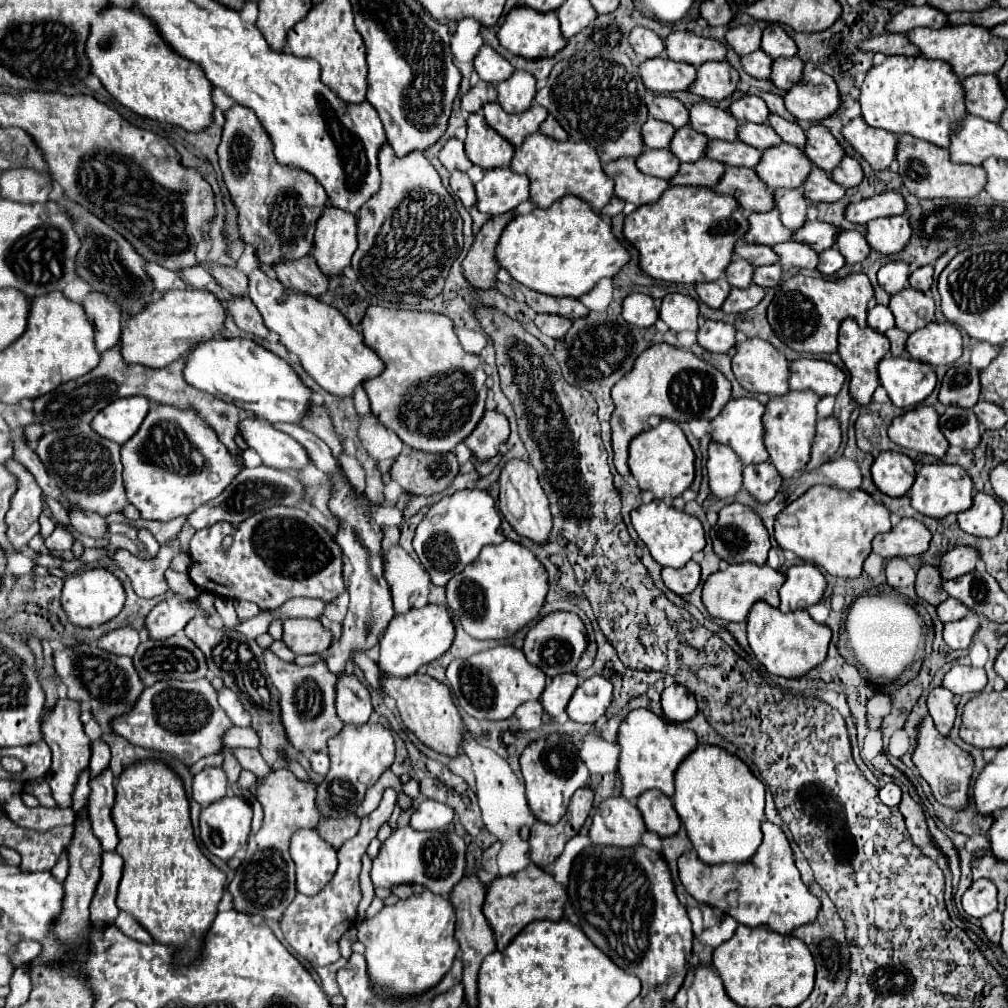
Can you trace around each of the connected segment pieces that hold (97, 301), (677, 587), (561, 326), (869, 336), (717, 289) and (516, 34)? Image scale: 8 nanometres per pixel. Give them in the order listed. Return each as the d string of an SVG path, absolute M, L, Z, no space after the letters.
M91 291L81 303L89 321L95 325L95 345L97 351L103 353L115 347L121 339L121 307L117 303L105 299L99 291Z
M689 561L685 567L681 569L671 569L671 567L663 567L663 581L665 587L671 589L673 593L685 597L689 593L695 591L695 587L699 585L701 579L701 569L695 561Z
M547 313L537 315L533 321L535 321L537 329L539 329L543 335L549 335L549 337L553 337L553 339L563 339L565 333L567 333L569 327L571 327L571 321L569 321L569 319L557 317L557 315L547 315Z
M845 319L841 323L839 329L839 355L845 363L845 367L849 369L851 375L851 383L849 383L849 391L851 397L859 403L859 405L867 405L871 401L873 391L879 387L879 375L877 375L877 363L889 353L889 339L879 333L873 331L871 327L859 327L853 319Z
M721 277L721 279L713 281L713 283L697 283L697 285L695 285L695 291L697 291L699 299L701 299L705 305L709 305L709 307L713 307L713 309L719 309L719 307L723 305L723 301L727 299L731 287L729 287L729 283Z
M519 5L511 9L497 33L497 39L501 47L511 51L513 55L521 55L525 59L539 59L539 57L553 57L557 51L561 51L567 41L559 31L559 19L555 13L539 13L525 5Z

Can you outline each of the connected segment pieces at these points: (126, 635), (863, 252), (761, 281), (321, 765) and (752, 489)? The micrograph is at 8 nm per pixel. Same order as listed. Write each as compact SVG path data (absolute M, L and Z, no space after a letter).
M119 627L103 635L97 645L109 653L133 657L139 647L139 633L133 627Z
M841 229L841 235L837 235L835 247L839 249L839 253L845 257L849 265L863 261L871 251L865 237L859 231L851 231L851 229Z
M779 263L773 265L763 265L763 267L755 267L753 273L753 283L761 285L761 287L775 287L781 283L781 275L783 275L783 267Z
M317 751L317 753L313 753L313 755L309 757L309 761L311 761L311 767L313 767L315 773L325 775L325 771L329 771L329 755L327 755L327 751Z
M771 461L747 465L743 469L743 487L761 503L767 503L777 495L781 481L783 479Z

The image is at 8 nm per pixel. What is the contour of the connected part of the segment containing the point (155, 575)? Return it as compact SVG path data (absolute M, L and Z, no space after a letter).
M176 536L171 543L160 548L159 555L151 561L137 559L127 549L115 553L113 561L127 573L133 589L139 597L161 597L169 591L163 573L171 565L171 559L181 553L181 545Z

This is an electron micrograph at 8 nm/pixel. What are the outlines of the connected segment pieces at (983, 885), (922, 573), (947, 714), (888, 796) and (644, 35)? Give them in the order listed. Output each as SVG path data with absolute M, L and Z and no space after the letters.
M989 879L975 881L963 895L963 911L981 919L997 909L997 887Z
M923 565L919 571L917 571L917 581L915 581L915 593L931 603L931 605L939 605L943 603L949 595L945 595L943 591L943 579L939 575L939 569L933 567L933 565Z
M945 687L933 689L927 697L927 707L929 707L929 715L935 721L935 729L941 735L947 735L949 729L953 727L953 721L955 721L955 715L957 715L953 693Z
M887 783L887 785L879 791L879 797L881 797L881 801L883 801L887 807L897 807L899 801L901 801L901 789L899 789L895 783Z
M635 27L629 35L629 43L637 53L637 57L643 61L659 57L665 51L665 43L651 29L645 27Z

